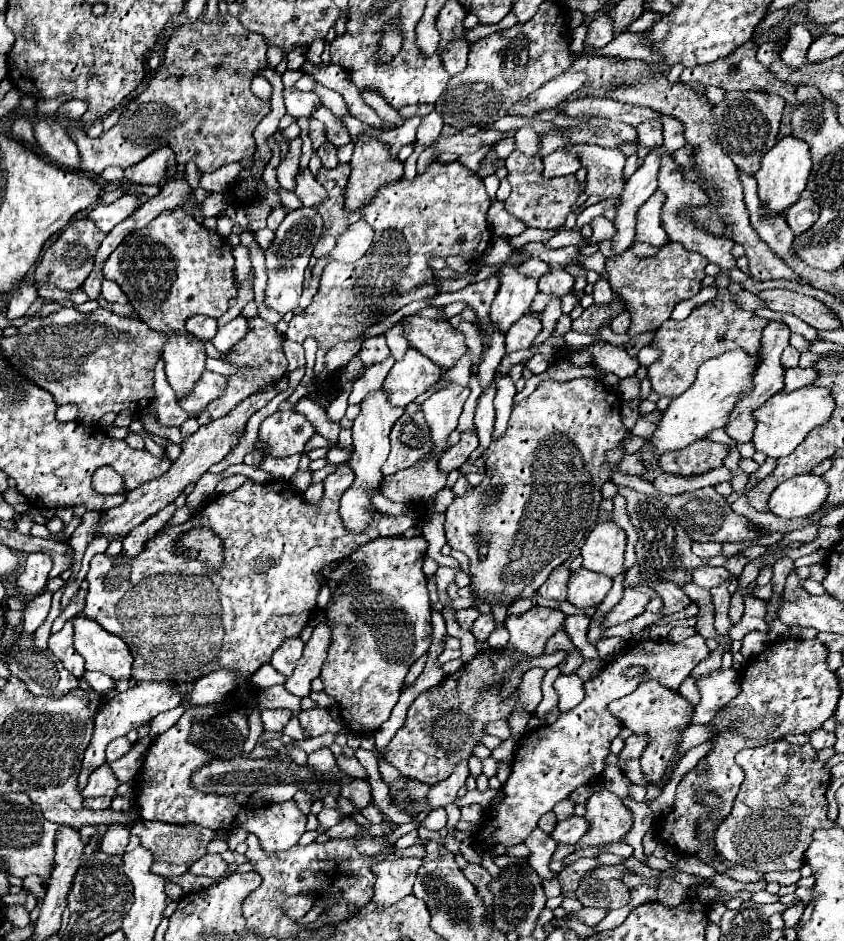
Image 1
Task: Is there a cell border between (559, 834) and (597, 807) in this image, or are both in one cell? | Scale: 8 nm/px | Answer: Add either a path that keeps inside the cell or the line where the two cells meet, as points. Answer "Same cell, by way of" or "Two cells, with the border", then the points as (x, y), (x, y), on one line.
Two cells, with the border (559, 844), (575, 845), (588, 832), (589, 822), (584, 817)

